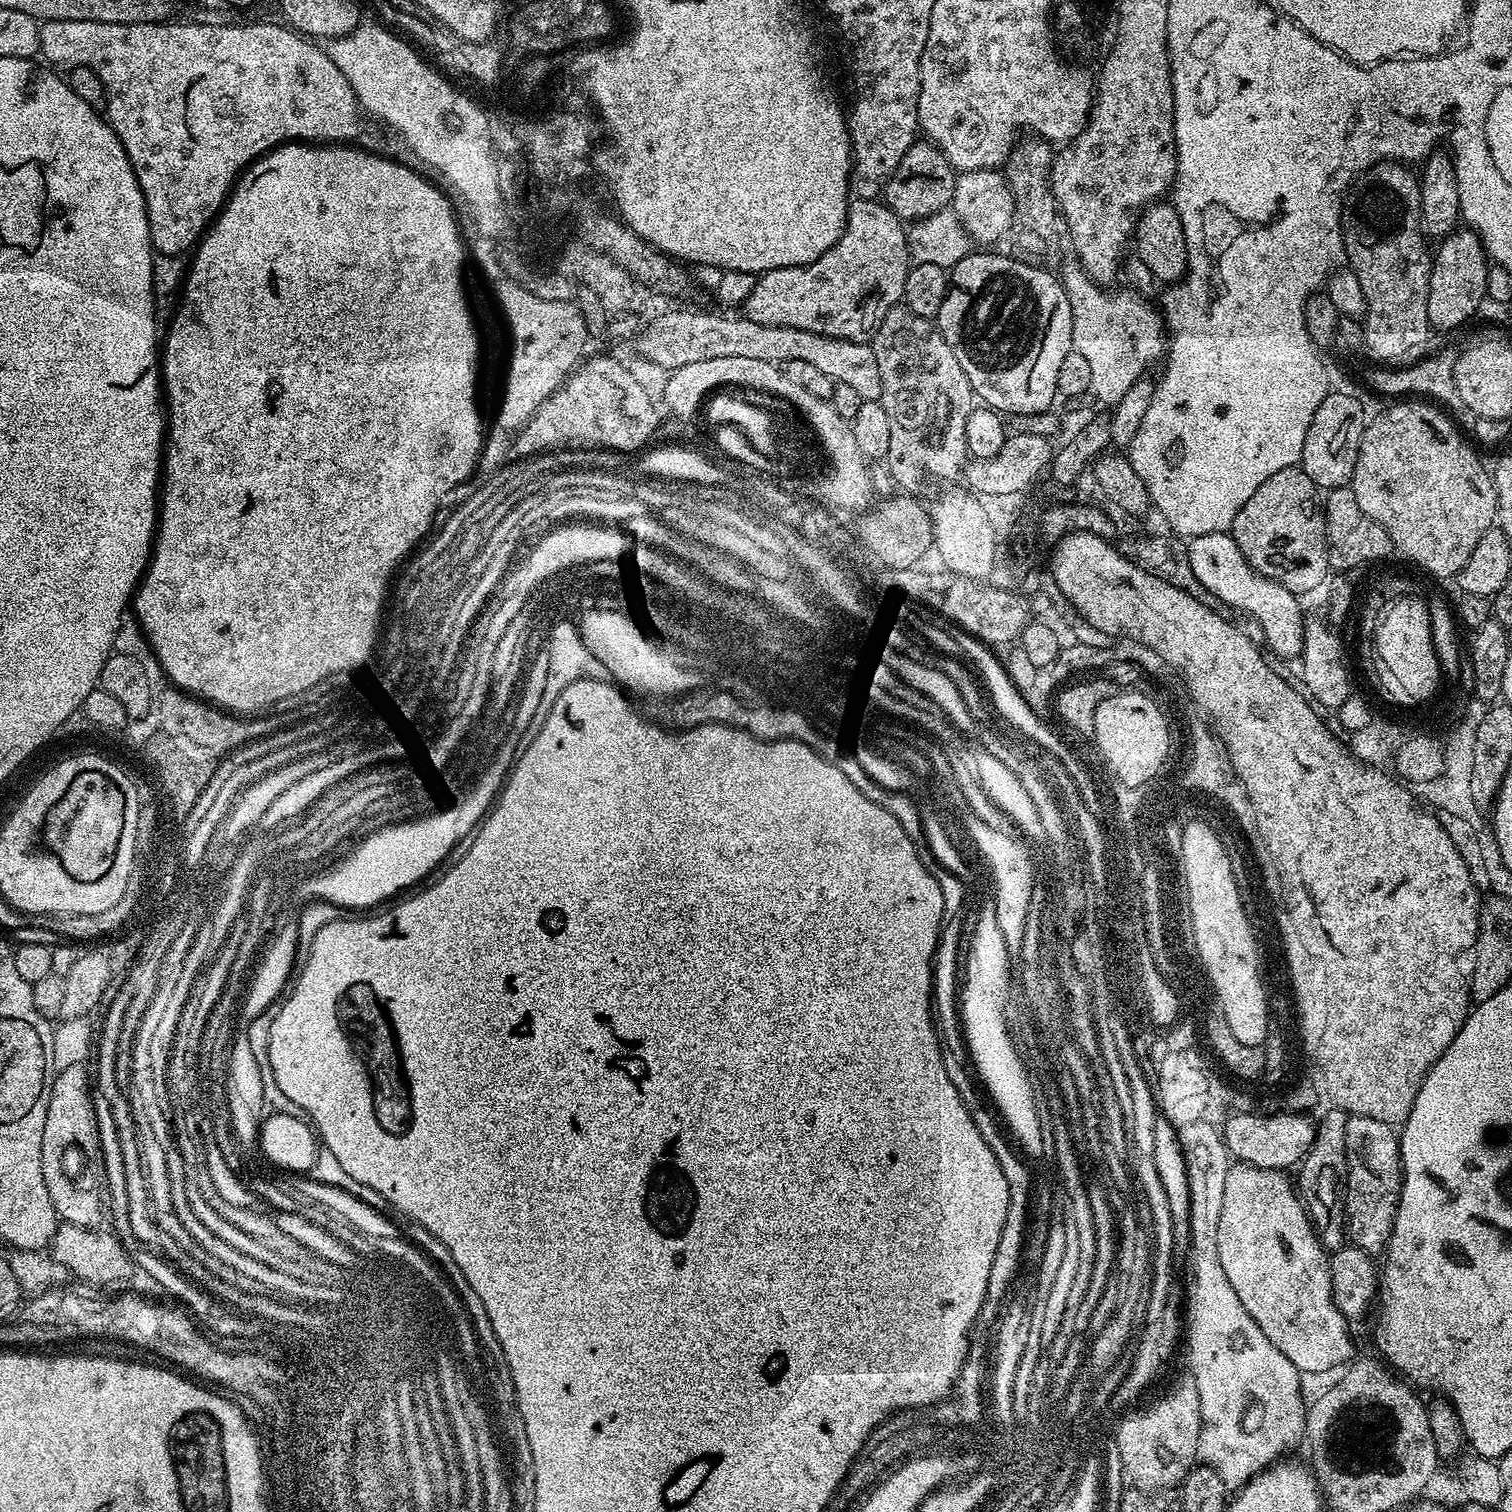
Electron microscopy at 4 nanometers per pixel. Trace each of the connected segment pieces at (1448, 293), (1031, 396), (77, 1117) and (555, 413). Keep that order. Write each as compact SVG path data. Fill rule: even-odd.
M1453 230L1449 232L1447 236L1443 237L1443 239L1439 241L1440 249L1435 249L1432 258L1432 273L1430 274L1430 294L1428 295L1428 317L1430 318L1433 329L1440 331L1441 328L1441 330L1444 332L1450 331L1451 328L1462 327L1463 324L1466 323L1467 320L1470 319L1471 316L1479 310L1480 303L1485 303L1486 297L1488 295L1488 291L1486 290L1486 274L1488 273L1490 267L1490 261L1485 253L1484 244L1482 243L1482 241L1480 241L1480 237L1477 236L1475 232L1471 230L1463 230L1464 232L1460 231L1461 230Z
M969 251L950 270L950 283L948 293L944 295L942 306L938 310L938 314L934 318L934 323L940 329L944 344L950 346L950 350L954 350L954 358L958 358L958 366L962 366L962 370L966 370L966 378L970 382L973 393L977 397L980 396L985 405L996 409L1001 414L1038 414L1039 412L1047 412L1053 407L1052 399L1057 399L1056 383L1058 382L1058 369L1062 366L1062 358L1066 358L1066 354L1073 351L1072 347L1072 311L1070 310L1070 302L1068 296L1064 292L1064 285L1059 279L1056 280L1044 268L1035 268L1032 264L1023 264L1020 260L1015 260L1012 256L1003 256L1000 252L976 252Z
M84 1064L66 1066L57 1071L50 1090L50 1110L46 1110L46 1126L42 1134L42 1178L46 1178L46 1190L50 1190L50 1202L54 1202L57 1217L63 1223L96 1228L99 1220L106 1216L106 1200L102 1195L104 1173L103 1152L100 1149L98 1122L95 1120L95 1108L92 1105L93 1085L90 1072ZM55 1148L81 1148L88 1152L88 1172L81 1180L71 1180L64 1173L62 1165L56 1161L52 1151Z
M593 355L585 359L553 392L555 399L544 405L539 416L528 426L517 445L520 452L525 452L528 458L559 449L608 449L621 454L639 453L645 447L644 436L649 436L648 432L654 437L657 435L652 428L652 420L662 420L662 416L649 407L644 394L645 385L636 381L635 374L619 362L615 355Z

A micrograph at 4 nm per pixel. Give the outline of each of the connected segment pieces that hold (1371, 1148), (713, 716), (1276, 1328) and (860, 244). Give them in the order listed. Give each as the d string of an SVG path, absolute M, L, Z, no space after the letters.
M1349 1116L1346 1122L1346 1166L1348 1171L1344 1177L1342 1195L1347 1243L1351 1247L1360 1248L1367 1256L1379 1257L1388 1246L1404 1181L1404 1173L1400 1166L1400 1137L1397 1129L1386 1122L1378 1122L1378 1118Z
M713 690L689 691L681 695L675 702L677 704L668 704L664 708L665 721L663 720L663 723L665 725L675 726L677 729L683 730L685 728L697 728L703 724L728 724L732 728L741 728L742 731L750 733L751 736L759 740L802 742L813 748L826 762L830 762L830 766L842 770L842 774L846 774L846 778L850 778L850 782L854 782L854 786L859 792L866 794L866 798L870 798L870 802L882 806L894 817L898 826L902 826L902 830L906 830L906 838L910 838L922 866L926 866L926 870L930 870L934 882L938 882L938 890L942 890L942 910L948 908L948 920L954 921L955 924L961 923L962 914L960 911L964 908L964 884L959 880L961 877L957 873L940 864L929 850L924 837L924 827L920 821L917 801L913 797L908 797L908 794L903 791L896 791L880 785L878 781L868 776L855 754L851 751L843 752L840 749L842 747L841 741L835 735L821 740L820 736L817 736L816 732L812 732L805 720L797 716L795 712L776 711L776 708L745 707L744 704L733 700L732 696L719 696Z
M1239 1162L1233 1163L1229 1167L1226 1174L1226 1188L1222 1193L1217 1242L1218 1258L1222 1262L1222 1270L1226 1274L1230 1286L1234 1286L1234 1294L1238 1294L1238 1302L1242 1302L1242 1306L1246 1308L1246 1314L1250 1314L1250 1318L1258 1324L1262 1334L1266 1334L1266 1338L1274 1346L1278 1346L1278 1350L1282 1350L1282 1354L1286 1354L1286 1358L1290 1358L1290 1362L1294 1362L1294 1366L1301 1374L1328 1372L1331 1368L1338 1367L1339 1364L1342 1364L1341 1366L1347 1365L1353 1359L1352 1336L1348 1333L1348 1328L1350 1328L1349 1321L1344 1319L1338 1306L1332 1301L1332 1279L1328 1269L1330 1263L1329 1253L1320 1245L1320 1239L1318 1239L1316 1232L1312 1228L1312 1221L1308 1219L1308 1211L1304 1209L1304 1203L1300 1201L1300 1197L1287 1171L1274 1168L1255 1168L1253 1164L1241 1164Z
M856 198L848 205L848 217L840 240L814 262L759 273L742 308L754 322L810 330L843 340L864 340L875 333L876 325L886 318L888 311L903 301L909 267L908 238L900 217L883 202Z

